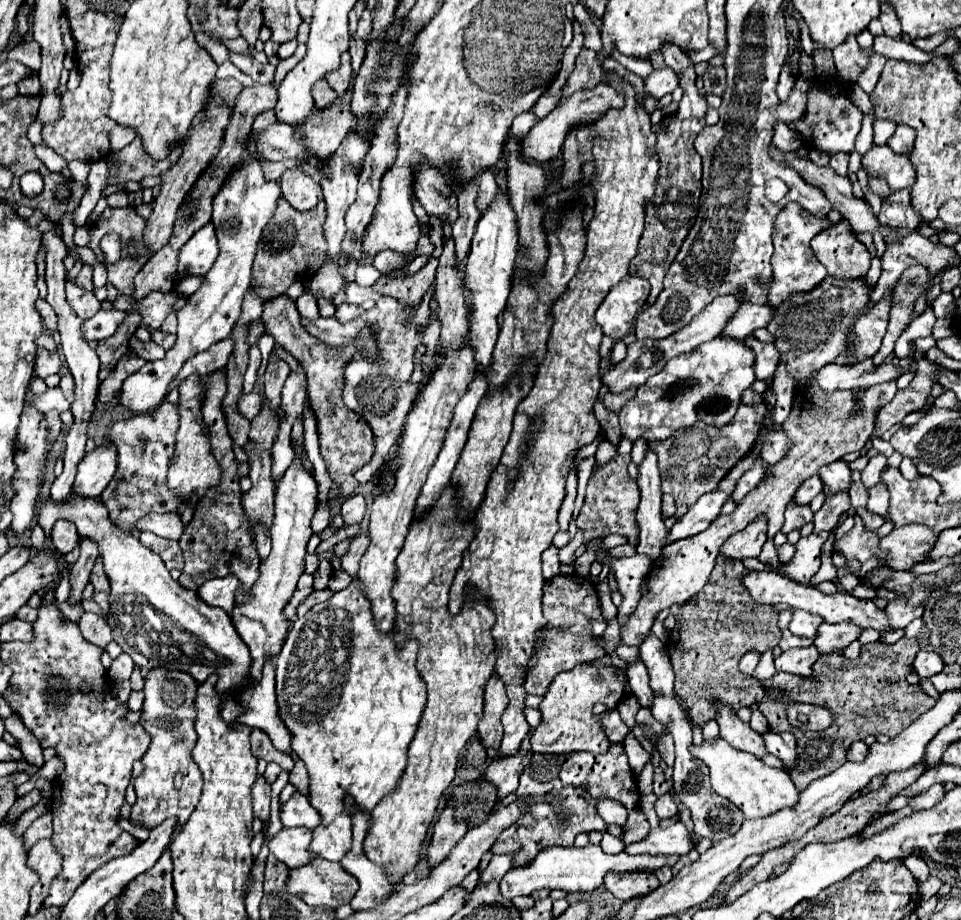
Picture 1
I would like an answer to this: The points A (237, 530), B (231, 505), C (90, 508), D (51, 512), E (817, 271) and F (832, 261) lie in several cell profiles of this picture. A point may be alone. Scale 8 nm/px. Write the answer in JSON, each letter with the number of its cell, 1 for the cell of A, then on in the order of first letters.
{"A":1,"B":1,"C":2,"D":2,"E":3,"F":4}

